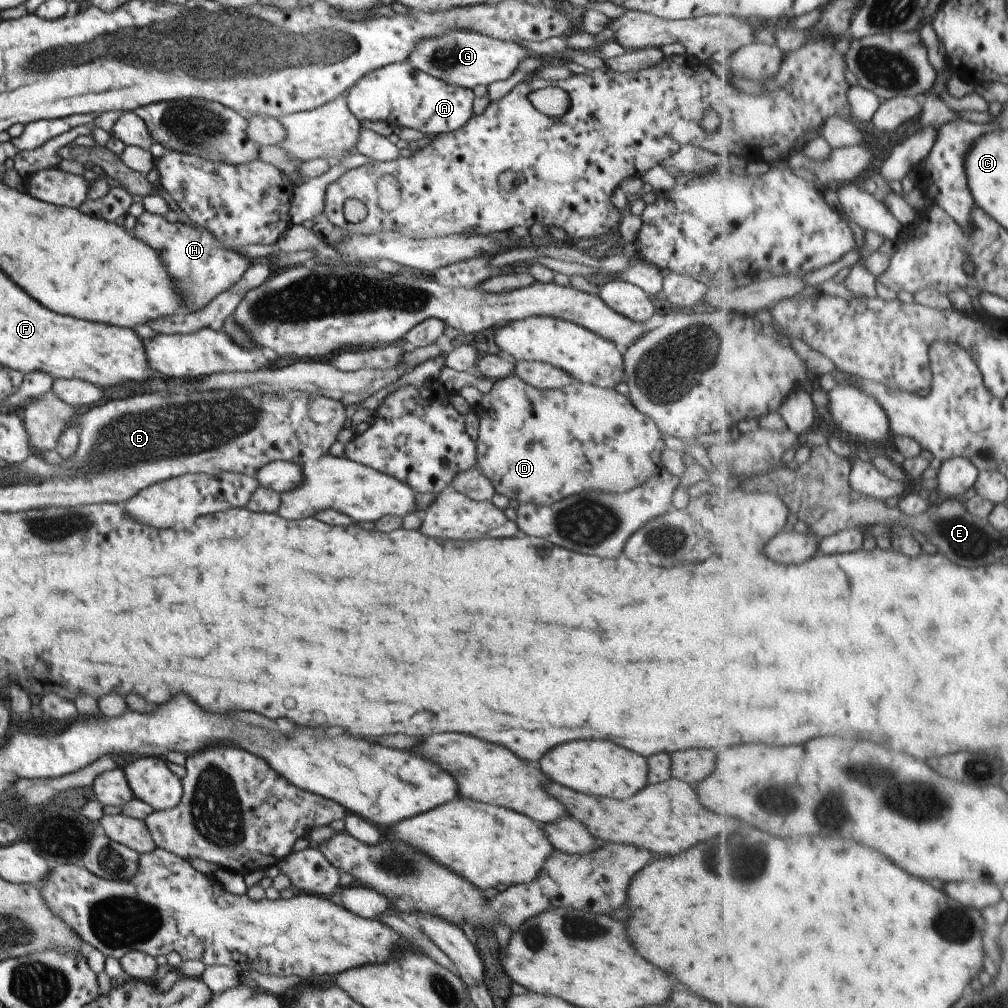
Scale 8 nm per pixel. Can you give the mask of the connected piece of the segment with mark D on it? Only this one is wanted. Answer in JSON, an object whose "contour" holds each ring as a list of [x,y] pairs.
{"contour":[[[511,373],[499,380],[492,382],[489,392],[482,394],[481,400],[471,408],[477,416],[478,435],[474,440],[476,468],[487,478],[497,494],[502,494],[508,499],[517,500],[518,503],[531,503],[537,506],[553,504],[565,496],[579,494],[583,490],[599,490],[599,492],[611,492],[613,494],[630,491],[633,487],[642,485],[651,475],[663,470],[661,465],[661,452],[666,448],[661,439],[660,430],[648,416],[641,414],[631,403],[628,397],[623,396],[613,387],[601,388],[594,384],[584,382],[571,382],[556,389],[537,389],[523,382],[517,375]]]}

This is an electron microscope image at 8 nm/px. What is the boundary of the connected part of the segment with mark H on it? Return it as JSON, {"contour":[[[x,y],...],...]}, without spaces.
{"contour":[[[143,211],[132,227],[131,236],[157,252],[176,295],[178,306],[184,314],[195,315],[205,308],[219,293],[234,285],[247,267],[253,264],[243,254],[224,247],[207,229],[180,221],[168,222],[161,215]]]}

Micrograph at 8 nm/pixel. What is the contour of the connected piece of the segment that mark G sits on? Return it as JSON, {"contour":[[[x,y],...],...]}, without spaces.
{"contour":[[[453,29],[427,39],[419,46],[415,43],[407,61],[413,68],[422,70],[444,83],[471,89],[477,84],[487,86],[494,80],[507,78],[515,70],[517,62],[526,57],[531,56],[527,56],[526,51],[513,41],[497,40],[473,31]]]}

